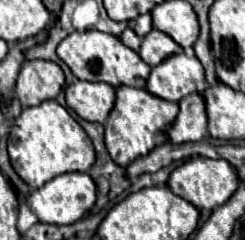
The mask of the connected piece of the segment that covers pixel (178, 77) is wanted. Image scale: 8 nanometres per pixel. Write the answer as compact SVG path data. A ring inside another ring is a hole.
M176 53L152 67L146 89L166 101L180 101L182 97L196 93L198 85L204 85L204 67L194 55Z

